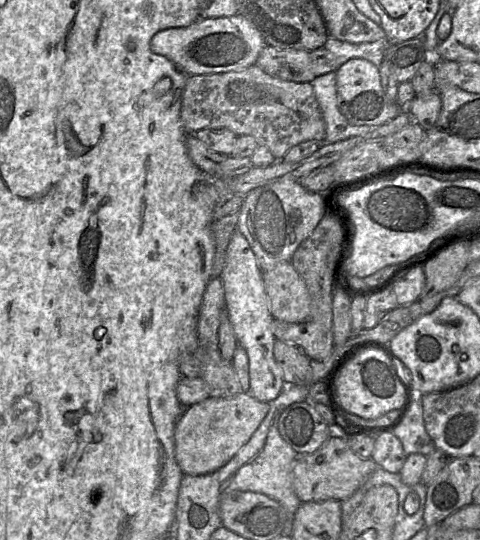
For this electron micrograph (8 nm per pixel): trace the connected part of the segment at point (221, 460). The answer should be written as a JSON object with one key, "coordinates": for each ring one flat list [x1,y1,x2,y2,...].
{"coordinates":[[249,392,229,397,208,397,190,407,185,407,174,432,175,458,183,475,204,475,223,467,250,439,269,409,269,404,254,398]]}

